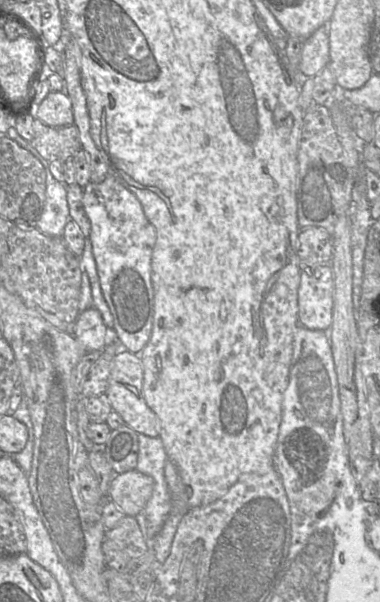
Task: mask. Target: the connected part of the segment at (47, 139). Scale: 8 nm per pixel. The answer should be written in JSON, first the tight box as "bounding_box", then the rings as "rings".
{"bounding_box":[30,118,82,162],"rings":[[[34,118],[32,127],[34,138],[30,144],[48,162],[73,158],[82,149],[79,130],[74,124],[51,127]]]}

